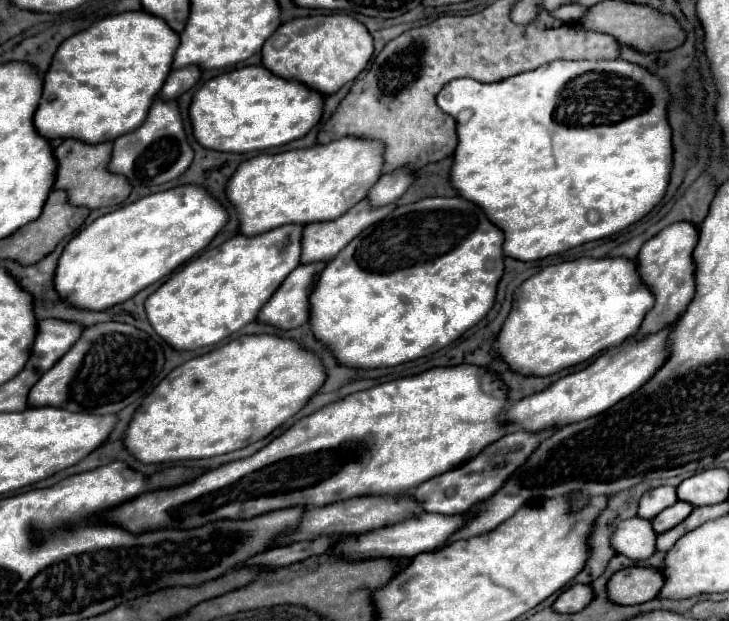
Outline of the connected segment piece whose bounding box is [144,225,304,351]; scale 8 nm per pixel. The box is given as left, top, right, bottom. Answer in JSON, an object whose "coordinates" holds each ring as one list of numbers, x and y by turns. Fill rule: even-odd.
{"coordinates":[[282,225,254,237,234,235,220,247,188,261,144,303,146,317,156,335,176,351,194,351,216,345,252,323,276,287,300,263,302,229,304,225]]}

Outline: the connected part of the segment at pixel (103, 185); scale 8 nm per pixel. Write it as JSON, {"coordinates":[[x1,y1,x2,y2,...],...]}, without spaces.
{"coordinates":[[66,139,54,149,56,159,56,179,52,189,62,189,68,193,68,203,76,207,100,209,120,205,132,191,132,185,120,175,112,175,108,171,108,159,112,155,112,143,86,145,82,141]]}

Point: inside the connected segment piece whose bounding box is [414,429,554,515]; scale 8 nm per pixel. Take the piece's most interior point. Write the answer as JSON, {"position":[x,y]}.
{"position":[456,491]}

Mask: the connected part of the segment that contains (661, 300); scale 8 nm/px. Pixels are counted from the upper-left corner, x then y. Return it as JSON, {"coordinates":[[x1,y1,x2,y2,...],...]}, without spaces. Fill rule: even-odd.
{"coordinates":[[674,223,660,231,656,237,652,237,648,243,644,243,642,251,636,257,636,271,644,285,652,291,654,295,654,307,646,313,640,331,636,337,644,335,654,335,662,331,664,327,672,325,682,313,686,311,688,303,692,301,694,295,694,263,692,263,692,251,694,243,698,241,698,229,692,223]]}

